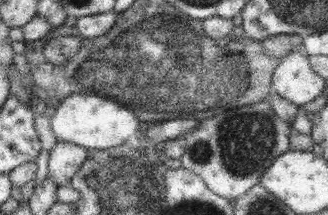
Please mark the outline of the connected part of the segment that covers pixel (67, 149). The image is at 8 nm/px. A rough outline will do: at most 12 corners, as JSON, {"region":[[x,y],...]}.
{"region":[[57,142],[49,150],[47,178],[70,182],[87,150]]}

